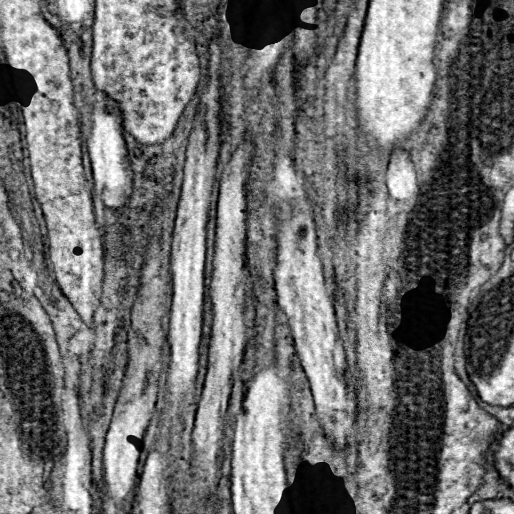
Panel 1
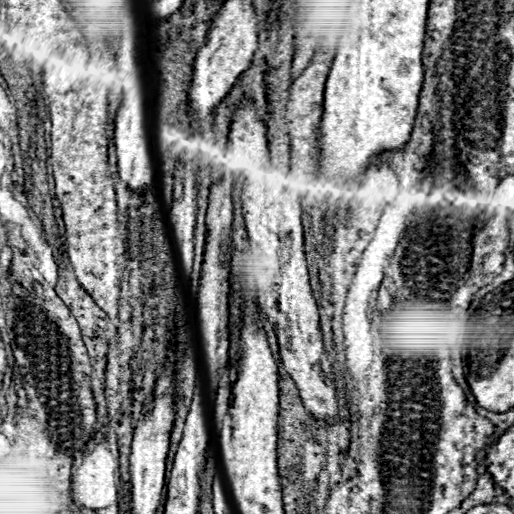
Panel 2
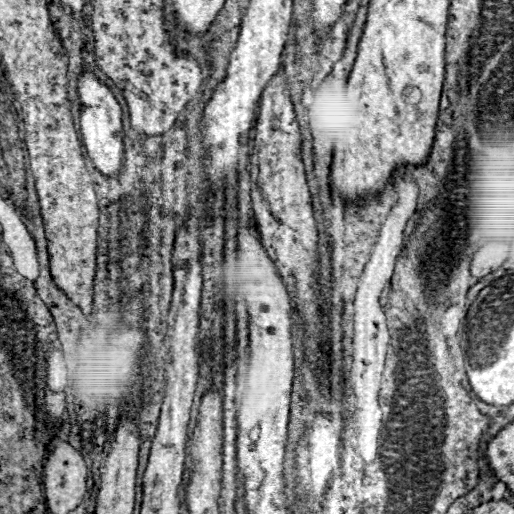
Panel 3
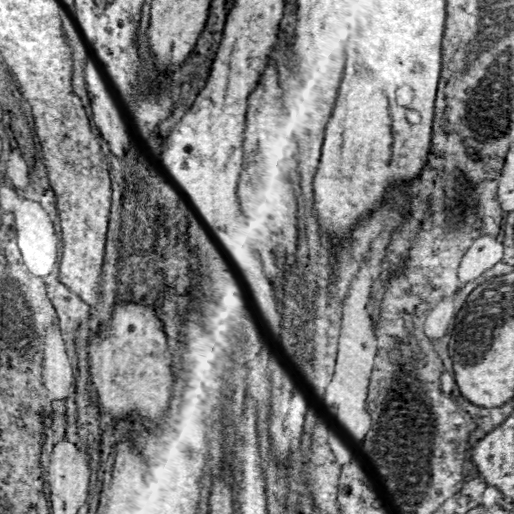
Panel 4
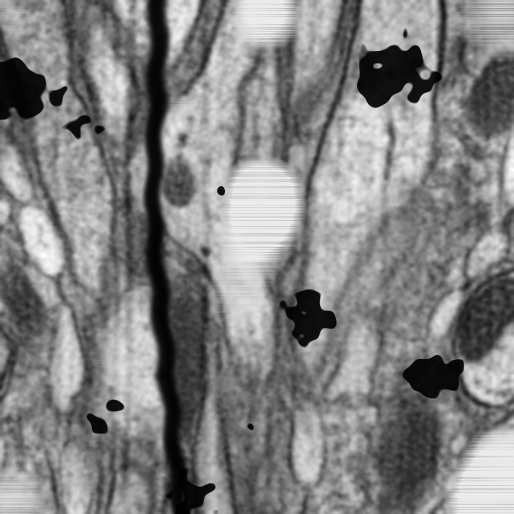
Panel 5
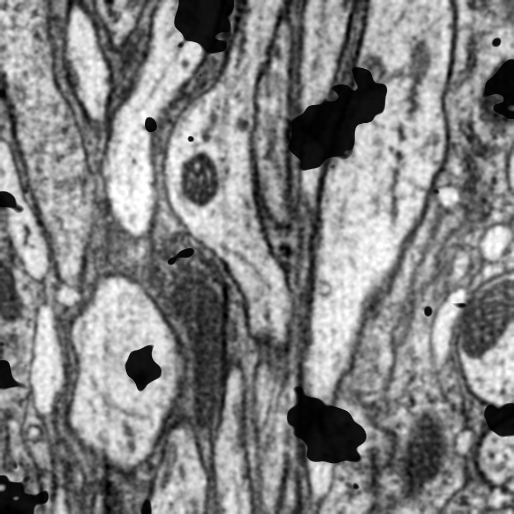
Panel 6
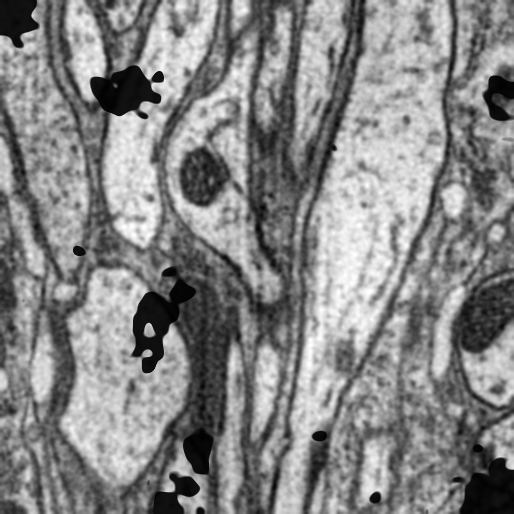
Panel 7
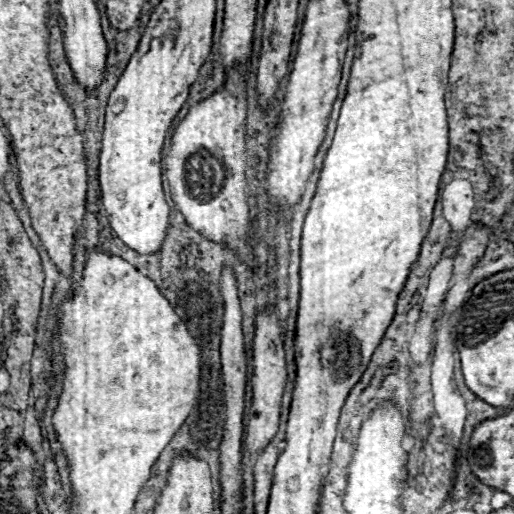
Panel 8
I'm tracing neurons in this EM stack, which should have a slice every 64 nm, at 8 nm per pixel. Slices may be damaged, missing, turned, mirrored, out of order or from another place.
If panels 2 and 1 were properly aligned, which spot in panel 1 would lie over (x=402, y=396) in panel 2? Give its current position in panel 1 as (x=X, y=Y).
(x=407, y=391)

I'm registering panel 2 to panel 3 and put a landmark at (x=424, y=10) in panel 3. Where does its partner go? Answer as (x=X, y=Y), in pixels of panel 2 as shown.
(x=406, y=10)

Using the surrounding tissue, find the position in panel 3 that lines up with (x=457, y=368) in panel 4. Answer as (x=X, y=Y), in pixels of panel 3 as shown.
(x=467, y=365)

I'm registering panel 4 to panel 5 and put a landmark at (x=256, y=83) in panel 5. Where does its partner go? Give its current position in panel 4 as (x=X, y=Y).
(x=257, y=96)

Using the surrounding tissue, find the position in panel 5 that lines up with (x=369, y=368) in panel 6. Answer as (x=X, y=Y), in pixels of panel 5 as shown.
(x=357, y=369)

